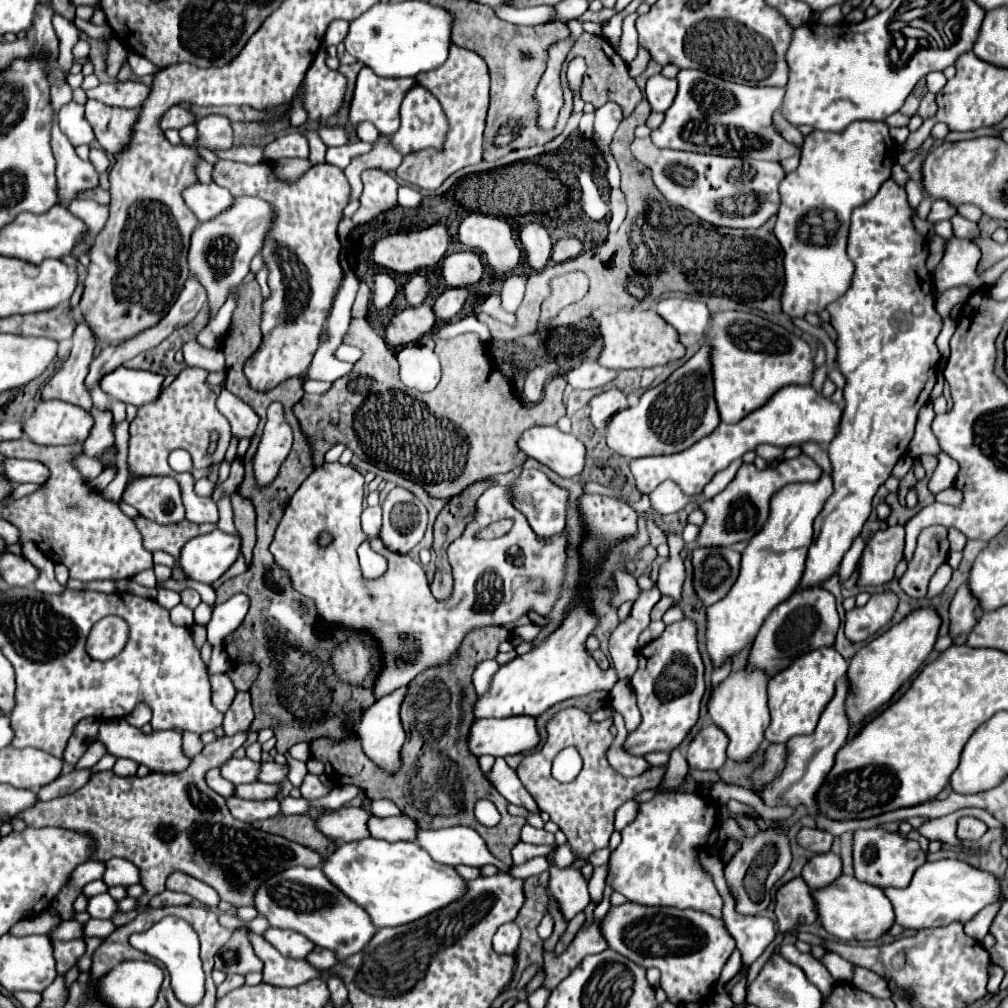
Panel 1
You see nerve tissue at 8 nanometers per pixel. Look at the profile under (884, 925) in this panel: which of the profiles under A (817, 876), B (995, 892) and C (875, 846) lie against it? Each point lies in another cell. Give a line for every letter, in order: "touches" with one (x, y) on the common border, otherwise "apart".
A: touches (827, 885)
B: touches (890, 902)
C: touches (867, 882)

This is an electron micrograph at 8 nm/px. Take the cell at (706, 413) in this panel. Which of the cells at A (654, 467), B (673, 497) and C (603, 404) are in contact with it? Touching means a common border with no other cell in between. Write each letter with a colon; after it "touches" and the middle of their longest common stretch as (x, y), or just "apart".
A: touches (676, 452)
B: apart
C: touches (614, 415)

